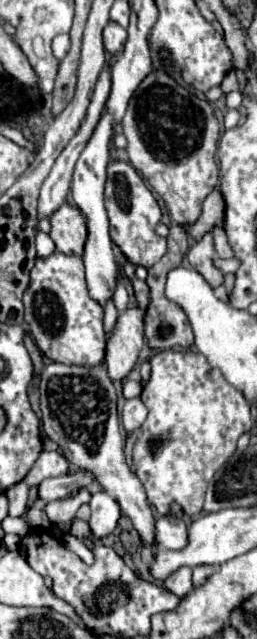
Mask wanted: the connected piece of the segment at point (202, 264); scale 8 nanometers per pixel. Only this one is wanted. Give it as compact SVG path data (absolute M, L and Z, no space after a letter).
M206 233L196 245L192 245L186 253L192 269L196 269L212 287L222 285L224 275L212 265L214 257L214 243L212 243L212 233Z

